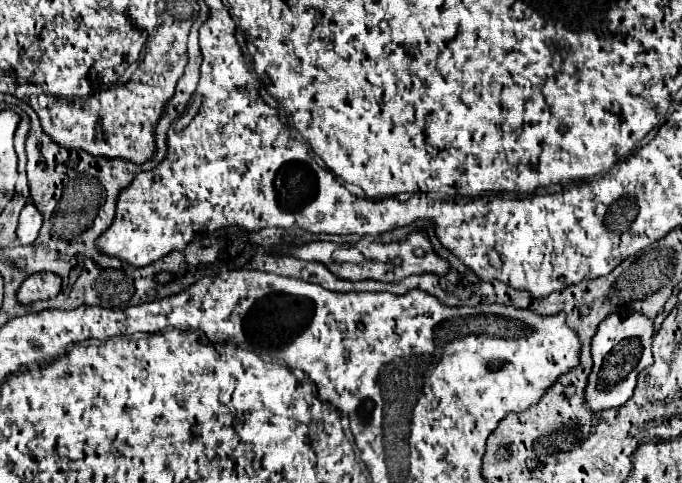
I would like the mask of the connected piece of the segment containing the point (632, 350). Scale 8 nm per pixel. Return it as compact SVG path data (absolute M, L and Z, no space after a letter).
M626 310L610 314L598 326L598 332L592 338L594 364L588 374L588 384L584 388L584 400L592 414L610 408L620 408L622 404L628 402L628 398L634 392L638 374L652 362L652 350L650 350L652 334L654 334L652 320L648 320L638 312L626 312Z

